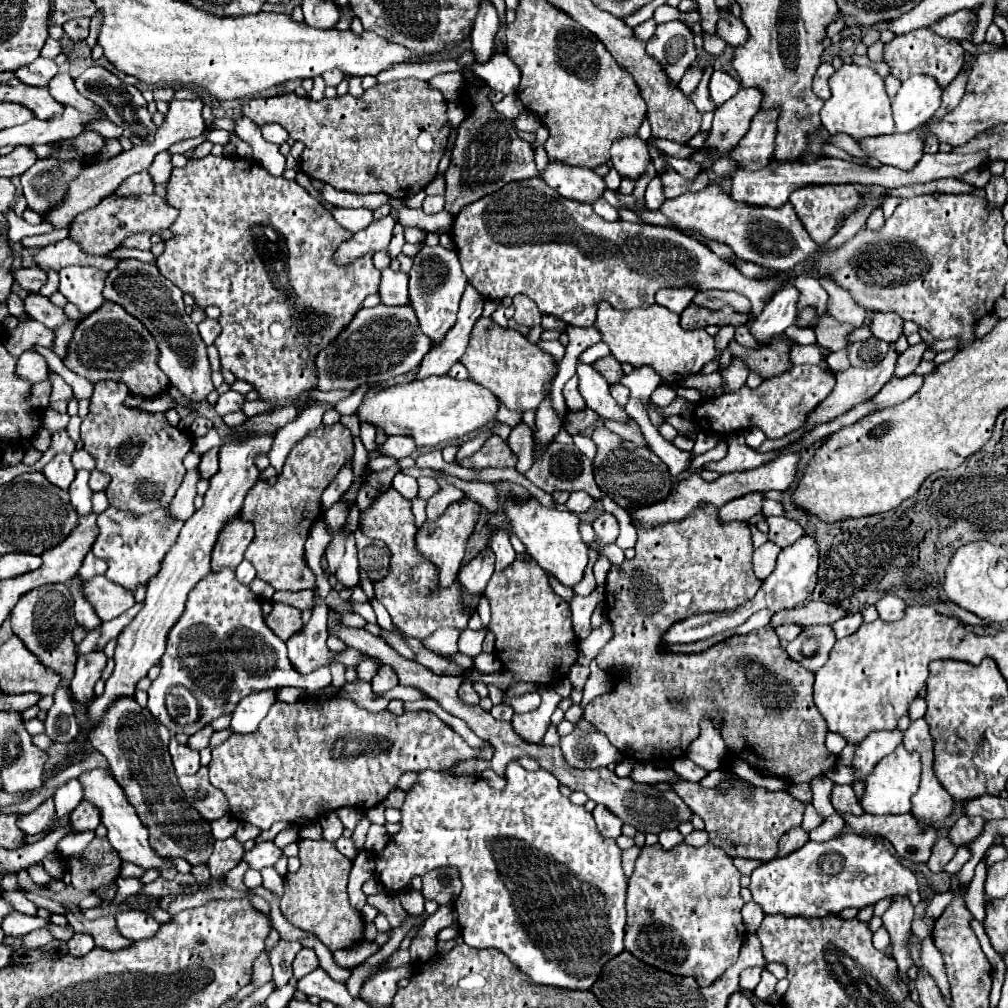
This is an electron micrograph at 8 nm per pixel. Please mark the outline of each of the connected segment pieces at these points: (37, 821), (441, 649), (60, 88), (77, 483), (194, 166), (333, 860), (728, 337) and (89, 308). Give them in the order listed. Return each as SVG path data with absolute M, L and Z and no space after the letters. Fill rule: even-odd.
M48 799L44 801L36 811L32 811L26 817L18 819L18 827L26 833L26 835L38 835L44 831L46 823L54 817L54 801Z
M442 627L442 629L434 631L430 637L426 637L422 641L422 645L440 657L450 657L450 655L458 653L458 637L460 637L460 629Z
M66 71L56 73L56 75L52 77L52 81L48 83L48 91L50 91L50 95L52 95L56 101L60 101L60 103L64 103L64 105L78 107L78 109L82 109L84 113L94 113L96 109L100 109L98 105L94 105L92 101L88 101L86 97L82 97L82 95L76 91L74 79L72 79Z
M78 471L76 473L76 479L72 481L70 485L70 501L72 505L76 507L78 515L88 515L92 511L92 503L90 503L90 495L92 495L92 489L88 487L88 477L90 477L90 471Z
M206 155L202 159L190 159L186 163L186 167L182 169L174 169L172 177L166 185L166 201L170 205L174 205L180 215L176 219L176 223L170 227L170 231L174 233L174 237L170 241L166 241L166 249L164 253L156 259L156 267L160 269L160 273L172 281L182 293L188 293L194 297L196 305L206 309L208 305L216 305L220 307L222 315L220 315L220 325L222 325L222 333L216 339L216 347L220 351L220 361L222 361L222 369L228 369L236 375L236 379L244 379L248 383L252 383L256 387L256 391L260 393L262 401L268 401L272 405L276 405L276 409L284 407L284 405L298 405L298 407L308 407L312 403L302 403L298 401L298 395L302 391L310 391L316 385L316 367L312 357L318 353L318 349L326 347L328 341L332 341L336 337L336 333L340 333L354 317L356 309L362 307L362 301L370 295L370 293L378 293L378 283L380 283L380 271L374 267L372 263L372 255L366 255L362 259L358 259L352 265L346 267L338 267L334 263L334 251L338 249L338 245L342 241L346 241L348 237L352 237L352 233L348 229L344 229L342 225L336 223L336 219L330 215L330 211L314 197L310 195L304 187L300 187L294 181L288 181L284 177L274 177L270 175L264 167L260 167L254 159L242 159L242 157L214 157L214 155Z
M298 841L302 867L296 873L284 877L284 897L280 901L282 915L298 929L314 933L332 953L338 949L350 949L364 941L364 919L358 909L348 901L348 875L352 861L346 859L334 843L328 841ZM322 855L322 859L320 859Z
M732 325L723 326L719 332L714 336L716 348L719 351L726 349L728 343L734 338L736 327Z
M66 267L66 269L60 271L60 293L70 303L74 303L84 315L90 315L104 303L102 289L104 289L106 277L108 277L108 273L104 273L104 271L96 269L96 267Z

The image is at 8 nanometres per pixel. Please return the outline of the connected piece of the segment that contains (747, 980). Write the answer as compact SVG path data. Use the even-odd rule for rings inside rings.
M760 967L744 969L744 973L740 975L740 987L746 989L746 991L754 991L756 985L758 985L758 981L760 981L760 973L762 973Z

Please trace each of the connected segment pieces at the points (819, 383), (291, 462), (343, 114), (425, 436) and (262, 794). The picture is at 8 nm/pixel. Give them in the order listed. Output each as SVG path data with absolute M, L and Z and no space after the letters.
M798 365L786 371L784 375L762 381L758 389L744 389L728 395L714 397L712 403L704 403L698 407L700 419L712 423L712 431L716 433L734 433L744 431L748 427L758 427L764 431L768 439L782 439L788 433L802 427L806 415L832 391L834 373L830 369L814 367L814 365Z
M320 425L300 439L288 453L284 471L276 485L258 481L244 499L240 517L254 523L256 535L246 549L246 559L254 565L256 577L274 589L302 591L314 587L314 573L306 565L304 541L310 527L322 513L320 495L332 483L336 473L352 459L354 443L350 431L342 425Z
M398 79L378 83L364 91L362 99L352 95L314 101L286 93L278 97L256 97L242 107L242 115L258 127L266 123L282 125L294 141L306 145L302 171L334 189L350 193L386 193L406 199L424 189L438 171L438 163L448 149L450 125L446 99L420 79Z
M448 375L416 379L406 385L390 385L374 395L366 397L356 411L360 423L376 425L384 435L412 437L418 447L434 447L444 441L460 439L490 421L498 411L498 399L482 385L466 379L458 381Z
M318 697L320 699L300 699L296 703L276 703L254 733L230 735L220 747L212 749L210 783L226 795L234 819L266 831L276 821L312 821L326 811L336 811L344 805L368 811L386 799L406 771L446 771L456 761L472 757L490 761L494 755L488 745L472 749L452 727L442 723L430 711L404 713L398 717L390 711L370 713L340 697Z

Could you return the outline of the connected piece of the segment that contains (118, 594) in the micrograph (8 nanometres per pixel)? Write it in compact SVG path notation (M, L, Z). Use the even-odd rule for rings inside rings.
M96 575L88 581L82 581L82 593L102 621L110 621L122 615L134 603L132 591L108 581L106 575Z

